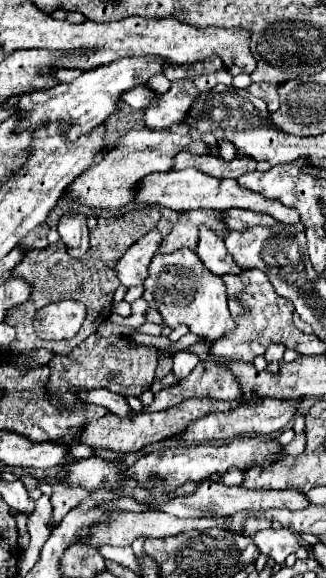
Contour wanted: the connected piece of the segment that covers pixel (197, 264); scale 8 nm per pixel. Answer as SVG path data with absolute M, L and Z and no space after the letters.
M179 249L175 253L153 257L149 277L143 287L143 299L161 313L165 325L171 329L177 325L187 325L189 333L207 339L207 343L213 343L227 331L235 329L235 321L227 309L227 295L221 277L207 273L207 267L191 249Z

